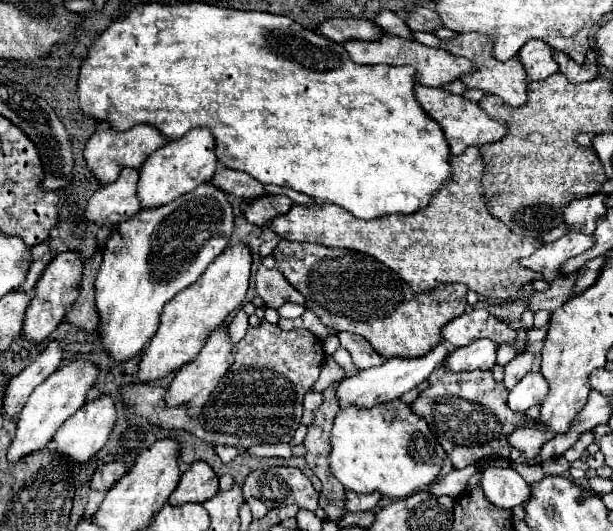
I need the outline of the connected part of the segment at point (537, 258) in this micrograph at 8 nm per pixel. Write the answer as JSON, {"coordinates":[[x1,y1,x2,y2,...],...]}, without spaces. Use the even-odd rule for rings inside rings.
{"coordinates":[[568,233,552,243,546,243,544,247,540,247,538,251,534,251,530,257,520,259,520,263,528,269,534,271,542,271,544,273,544,281,552,281,556,271,570,259,576,257,580,253,584,253,586,249,594,247,596,239,594,235,584,235,584,233]]}

